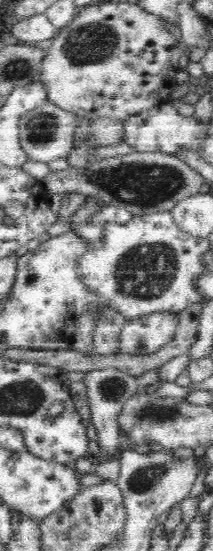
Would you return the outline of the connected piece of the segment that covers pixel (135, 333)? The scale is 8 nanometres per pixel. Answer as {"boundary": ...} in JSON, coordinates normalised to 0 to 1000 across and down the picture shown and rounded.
{"boundary":[[[789,566],[723,570],[667,584],[596,584],[568,593],[535,646],[714,644],[812,615],[826,597],[817,572]]]}

